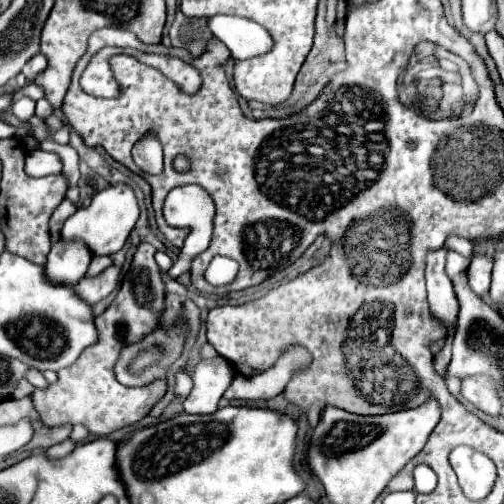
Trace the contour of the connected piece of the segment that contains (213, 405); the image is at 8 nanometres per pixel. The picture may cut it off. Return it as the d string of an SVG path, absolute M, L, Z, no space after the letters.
M223 357L201 359L193 373L193 389L183 401L187 413L207 415L217 411L217 403L223 391L233 381L233 369Z

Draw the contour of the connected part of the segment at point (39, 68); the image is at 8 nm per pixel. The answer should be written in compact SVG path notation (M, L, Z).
M39 53L31 61L27 61L27 65L23 67L23 75L27 77L27 81L35 81L35 77L45 71L45 67L47 67L47 59L43 53Z

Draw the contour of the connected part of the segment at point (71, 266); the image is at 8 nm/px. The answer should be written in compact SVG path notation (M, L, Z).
M59 239L51 247L45 271L49 279L55 279L55 283L75 285L85 277L91 259L91 249L79 239Z

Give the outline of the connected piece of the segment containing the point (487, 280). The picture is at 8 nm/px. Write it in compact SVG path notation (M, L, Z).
M475 253L471 259L471 267L467 271L469 285L477 295L483 295L489 291L491 285L491 269L493 269L493 259L487 255Z

